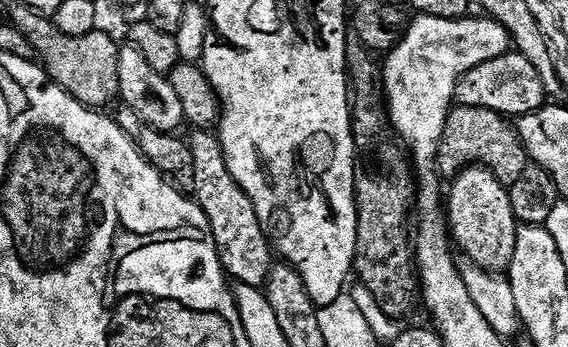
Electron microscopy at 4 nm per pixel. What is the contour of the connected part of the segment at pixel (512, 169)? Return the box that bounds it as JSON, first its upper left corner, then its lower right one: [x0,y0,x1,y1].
[437,106,531,188]

